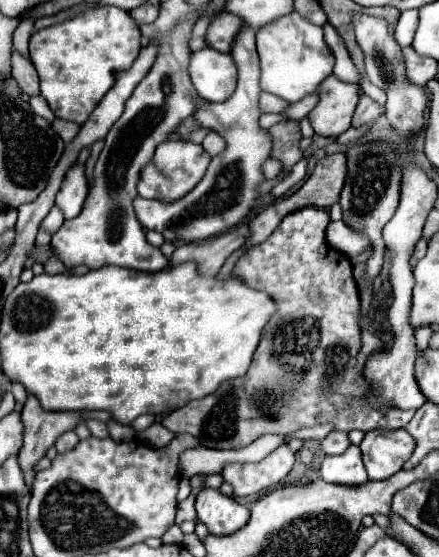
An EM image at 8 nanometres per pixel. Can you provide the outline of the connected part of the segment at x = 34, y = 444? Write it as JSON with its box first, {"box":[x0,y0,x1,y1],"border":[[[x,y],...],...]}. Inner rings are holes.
{"box":[19,394,85,486],"border":[[[27,394],[27,402],[21,412],[23,424],[25,424],[25,438],[23,446],[19,450],[19,466],[25,474],[27,486],[33,482],[33,466],[39,458],[45,456],[47,448],[55,444],[55,440],[67,432],[73,430],[77,424],[85,422],[83,412],[49,412],[41,410],[41,404],[33,394]]]}

